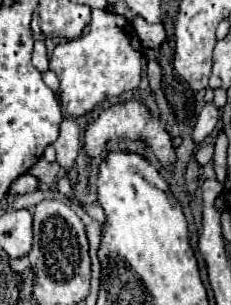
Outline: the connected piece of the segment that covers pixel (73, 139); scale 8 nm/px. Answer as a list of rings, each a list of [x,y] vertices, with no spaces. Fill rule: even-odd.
[[[63,119],[61,133],[59,133],[57,141],[53,143],[53,147],[57,151],[57,161],[65,169],[69,169],[75,163],[79,147],[81,147],[81,131],[79,131],[75,119]]]

